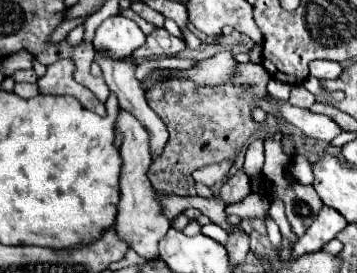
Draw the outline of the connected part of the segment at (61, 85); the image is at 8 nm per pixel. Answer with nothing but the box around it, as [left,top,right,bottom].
[37,59,107,117]

